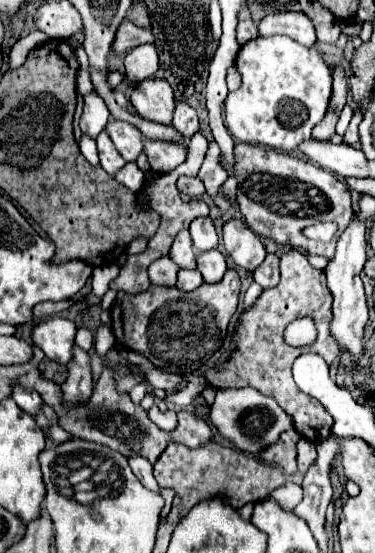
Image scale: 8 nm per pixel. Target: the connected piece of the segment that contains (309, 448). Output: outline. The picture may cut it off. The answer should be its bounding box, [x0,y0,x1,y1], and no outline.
[297,438,317,472]

